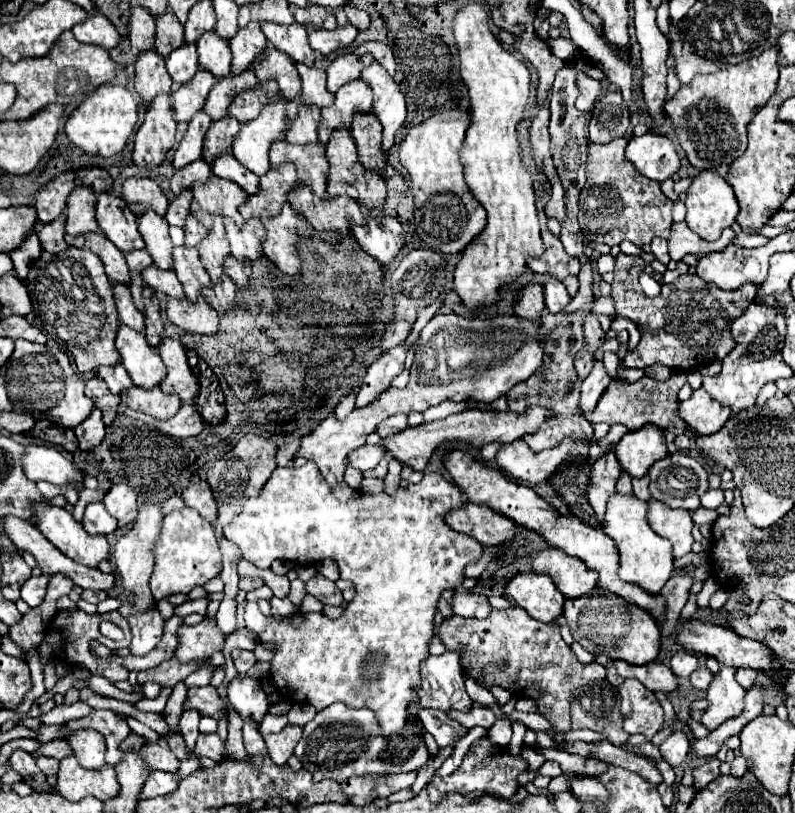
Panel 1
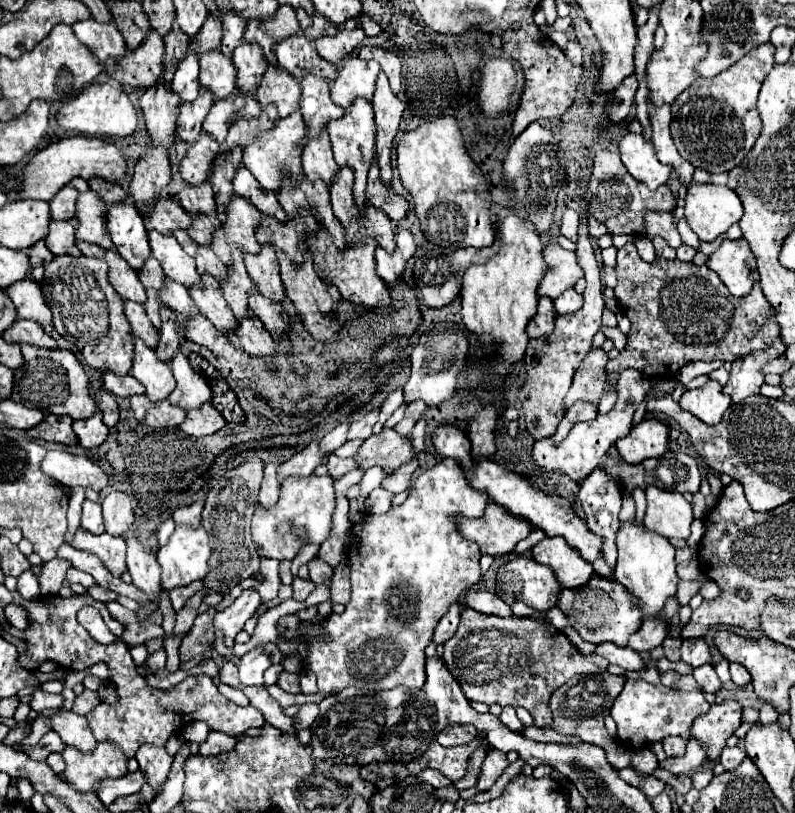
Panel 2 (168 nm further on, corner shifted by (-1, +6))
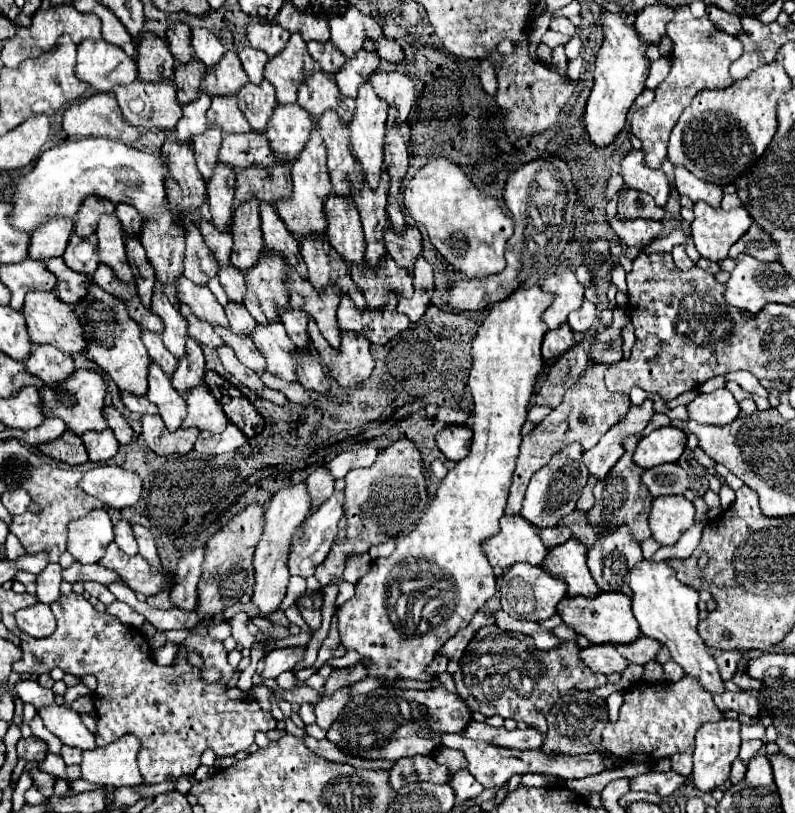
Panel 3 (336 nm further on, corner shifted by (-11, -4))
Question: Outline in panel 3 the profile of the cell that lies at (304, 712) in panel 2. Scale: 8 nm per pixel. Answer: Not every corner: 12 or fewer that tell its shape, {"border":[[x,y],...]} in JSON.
{"border":[[343,687],[315,705],[317,725],[327,731],[341,715],[351,689]]}

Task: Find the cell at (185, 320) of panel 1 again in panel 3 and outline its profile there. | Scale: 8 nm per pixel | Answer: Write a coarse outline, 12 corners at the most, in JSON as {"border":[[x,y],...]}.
{"border":[[227,345],[219,347],[219,359],[241,385],[259,397],[287,407],[279,391],[267,389],[259,375],[233,355]]}

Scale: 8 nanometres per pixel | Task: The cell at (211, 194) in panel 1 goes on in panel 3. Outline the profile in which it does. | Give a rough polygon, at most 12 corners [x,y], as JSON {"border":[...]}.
{"border":[[263,251],[245,273],[245,307],[259,325],[289,309],[285,259]]}

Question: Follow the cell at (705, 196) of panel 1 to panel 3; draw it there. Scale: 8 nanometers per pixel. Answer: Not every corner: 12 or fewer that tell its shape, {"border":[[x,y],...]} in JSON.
{"border":[[693,207],[691,235],[701,257],[723,261],[751,227],[745,209]]}

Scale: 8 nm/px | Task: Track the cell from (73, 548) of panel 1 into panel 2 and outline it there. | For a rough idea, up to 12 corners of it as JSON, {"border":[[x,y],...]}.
{"border":[[75,531],[71,547],[97,555],[119,577],[127,571],[125,541],[109,533]]}

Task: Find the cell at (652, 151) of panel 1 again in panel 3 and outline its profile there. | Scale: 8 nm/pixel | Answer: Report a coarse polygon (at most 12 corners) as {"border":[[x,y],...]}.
{"border":[[643,151],[621,161],[629,189],[649,193],[659,207],[669,199],[661,169],[643,165]]}

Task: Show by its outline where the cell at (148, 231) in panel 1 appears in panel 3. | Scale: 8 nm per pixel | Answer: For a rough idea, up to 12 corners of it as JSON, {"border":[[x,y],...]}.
{"border":[[177,279],[179,301],[197,319],[229,327],[223,307],[207,287]]}

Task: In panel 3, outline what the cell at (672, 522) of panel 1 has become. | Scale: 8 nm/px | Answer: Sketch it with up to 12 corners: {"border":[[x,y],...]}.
{"border":[[683,495],[655,497],[653,539],[675,545],[693,525],[695,507]]}

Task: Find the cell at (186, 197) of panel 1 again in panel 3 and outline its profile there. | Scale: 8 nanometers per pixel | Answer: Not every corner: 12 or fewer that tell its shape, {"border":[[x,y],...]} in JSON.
{"border":[[233,265],[219,267],[227,299],[241,303],[245,275]]}

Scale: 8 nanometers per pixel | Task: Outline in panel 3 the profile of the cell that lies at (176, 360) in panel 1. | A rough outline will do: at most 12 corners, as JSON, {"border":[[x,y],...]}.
{"border":[[209,387],[187,393],[181,427],[221,433],[229,421]]}

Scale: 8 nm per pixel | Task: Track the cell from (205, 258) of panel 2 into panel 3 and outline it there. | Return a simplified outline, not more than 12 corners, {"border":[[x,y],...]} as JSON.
{"border":[[227,303],[231,331],[253,335],[257,321],[243,305]]}

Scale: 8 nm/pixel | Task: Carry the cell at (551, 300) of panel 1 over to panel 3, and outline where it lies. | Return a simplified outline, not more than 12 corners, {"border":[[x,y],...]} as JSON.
{"border":[[585,299],[583,307],[569,315],[575,333],[591,329],[595,305]]}

